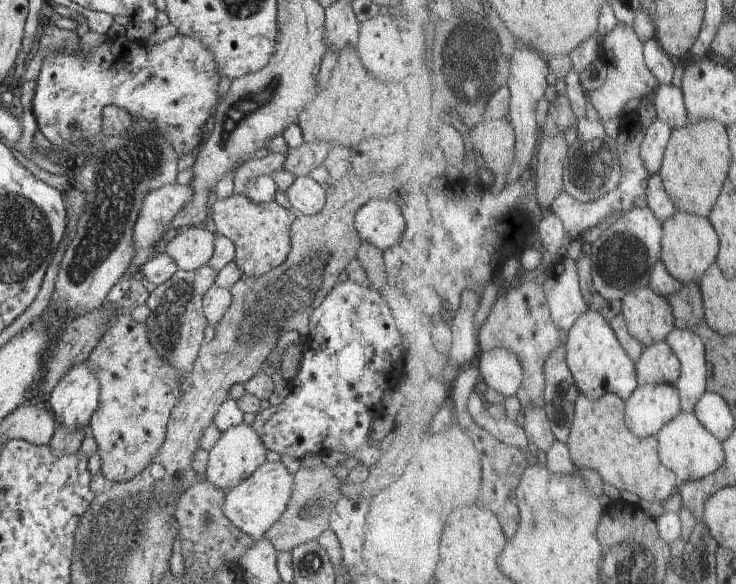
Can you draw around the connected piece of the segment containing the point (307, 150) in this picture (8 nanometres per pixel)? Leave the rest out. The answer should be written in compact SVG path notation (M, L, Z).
M305 142L302 146L289 149L282 166L294 178L306 176L310 170L321 166L330 152L328 142Z

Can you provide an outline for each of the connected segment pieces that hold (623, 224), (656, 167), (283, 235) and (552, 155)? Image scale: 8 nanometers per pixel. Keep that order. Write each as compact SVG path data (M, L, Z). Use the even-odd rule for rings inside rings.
M652 207L624 213L608 232L588 244L592 276L597 290L611 301L619 303L631 292L651 286L655 270L664 256L664 234L664 222L658 218Z
M658 119L649 128L647 137L643 142L642 156L645 165L653 175L660 175L665 163L667 150L673 140L675 128L668 122Z
M232 195L216 199L210 205L216 234L227 236L234 242L235 263L242 275L258 277L280 266L289 256L291 224L298 216L277 201L255 203L250 198Z
M565 137L547 138L542 142L537 159L540 206L551 212L554 202L566 191L564 170L571 146Z

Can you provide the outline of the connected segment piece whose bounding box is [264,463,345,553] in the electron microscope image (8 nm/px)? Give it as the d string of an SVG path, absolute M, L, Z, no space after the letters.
M321 463L315 467L306 467L306 502L300 502L302 498L296 498L296 474L293 475L292 496L286 505L286 510L280 516L280 520L271 526L264 536L270 540L277 553L296 548L307 541L317 541L319 536L329 529L330 510L334 508L334 502L343 497L340 486L343 479L338 479L334 469Z

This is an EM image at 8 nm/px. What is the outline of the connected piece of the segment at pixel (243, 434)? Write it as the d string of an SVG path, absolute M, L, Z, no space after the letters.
M243 423L232 426L232 428L220 433L220 438L209 451L209 460L204 477L212 486L216 486L220 490L232 490L264 464L266 453L264 443L260 436L256 434L253 426Z

